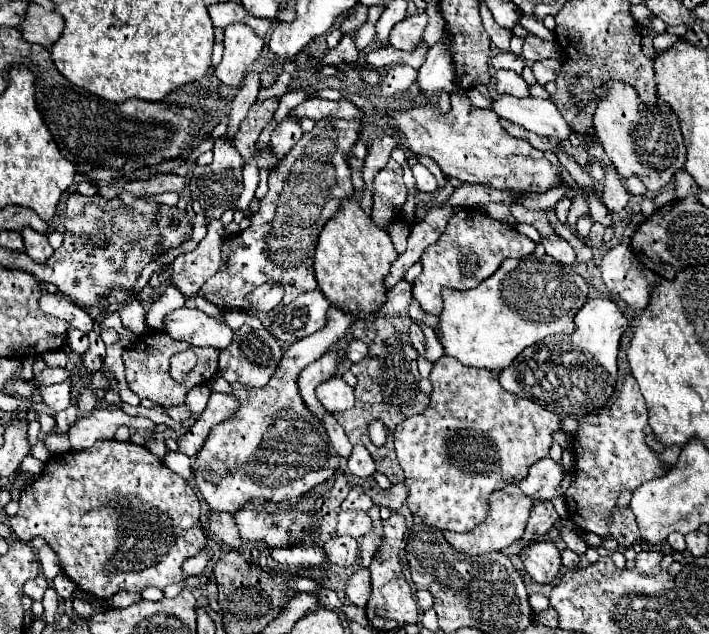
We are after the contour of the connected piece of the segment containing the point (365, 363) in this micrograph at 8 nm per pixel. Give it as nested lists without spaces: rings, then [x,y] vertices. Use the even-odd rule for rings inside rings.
[[[398,281],[388,291],[388,299],[386,299],[384,307],[380,309],[380,313],[372,315],[370,319],[356,319],[350,325],[350,335],[368,345],[368,355],[350,367],[350,371],[358,379],[358,383],[354,387],[356,405],[348,411],[332,413],[336,417],[336,421],[344,427],[350,443],[364,445],[376,463],[376,471],[386,475],[390,479],[390,483],[404,481],[404,473],[396,461],[394,441],[392,441],[392,431],[394,431],[396,423],[422,413],[430,405],[430,397],[424,395],[418,385],[420,383],[420,373],[418,373],[418,365],[416,365],[418,353],[416,353],[416,349],[412,349],[410,337],[408,337],[408,327],[412,323],[410,315],[408,315],[410,299],[412,299],[412,285],[406,281]],[[372,419],[380,419],[390,429],[388,441],[382,447],[372,445],[372,441],[368,437],[368,425]]]

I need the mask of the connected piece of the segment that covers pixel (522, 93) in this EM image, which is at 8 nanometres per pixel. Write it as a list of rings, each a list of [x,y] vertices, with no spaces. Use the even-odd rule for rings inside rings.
[[[496,71],[496,91],[500,95],[512,95],[512,97],[528,97],[528,85],[526,81],[512,71]]]

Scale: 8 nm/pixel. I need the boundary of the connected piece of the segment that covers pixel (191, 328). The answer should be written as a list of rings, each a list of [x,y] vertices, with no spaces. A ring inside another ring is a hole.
[[[176,309],[166,315],[162,333],[172,339],[188,341],[196,347],[224,349],[232,341],[232,329],[226,321],[216,321],[198,309]]]

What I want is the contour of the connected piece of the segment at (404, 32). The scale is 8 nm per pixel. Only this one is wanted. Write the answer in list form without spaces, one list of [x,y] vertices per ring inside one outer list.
[[[416,13],[416,15],[406,17],[404,21],[400,21],[392,27],[390,45],[396,49],[402,49],[402,51],[412,51],[420,43],[426,25],[428,25],[426,13]]]

